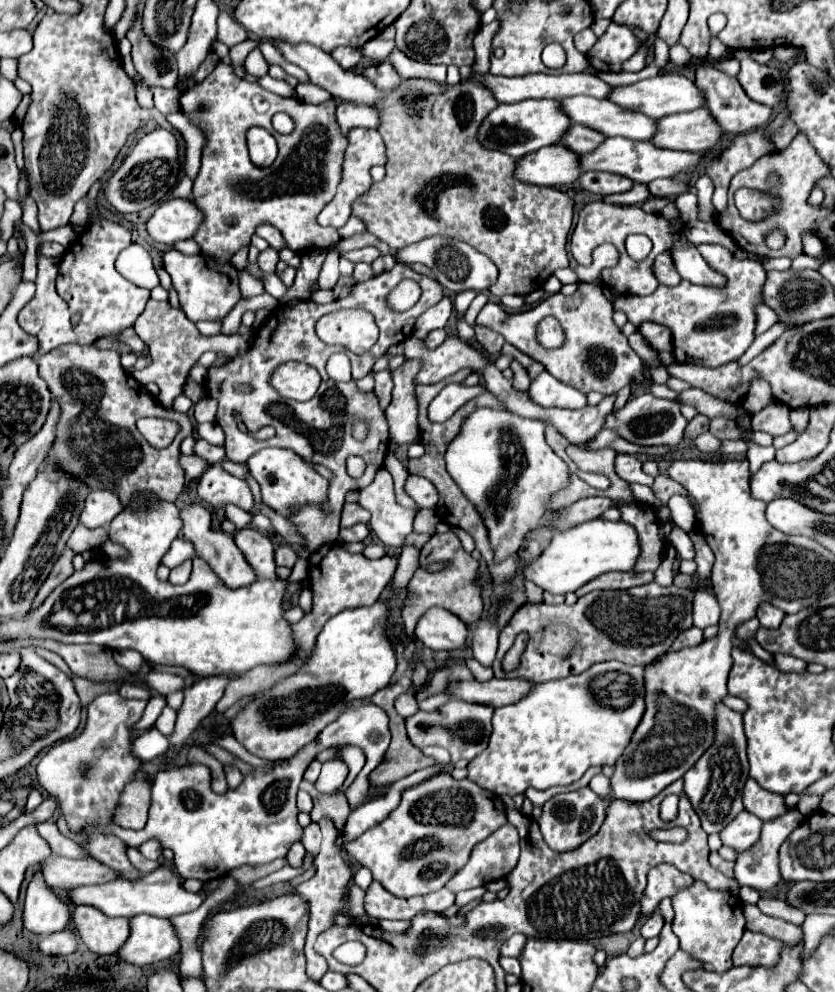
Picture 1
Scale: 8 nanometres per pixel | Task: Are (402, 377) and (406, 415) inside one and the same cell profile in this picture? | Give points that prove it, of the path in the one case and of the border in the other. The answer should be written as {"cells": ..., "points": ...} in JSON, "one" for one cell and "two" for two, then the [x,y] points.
{"cells":"one","points":[[402,395]]}

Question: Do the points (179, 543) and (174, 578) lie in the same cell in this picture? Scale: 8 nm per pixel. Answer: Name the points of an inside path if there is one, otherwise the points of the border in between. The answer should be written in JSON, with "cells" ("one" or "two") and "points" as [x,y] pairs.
{"cells":"two","points":[[171,569],[175,568],[175,566],[178,566],[179,564],[182,564],[182,561],[185,561],[186,559],[192,559]]}

